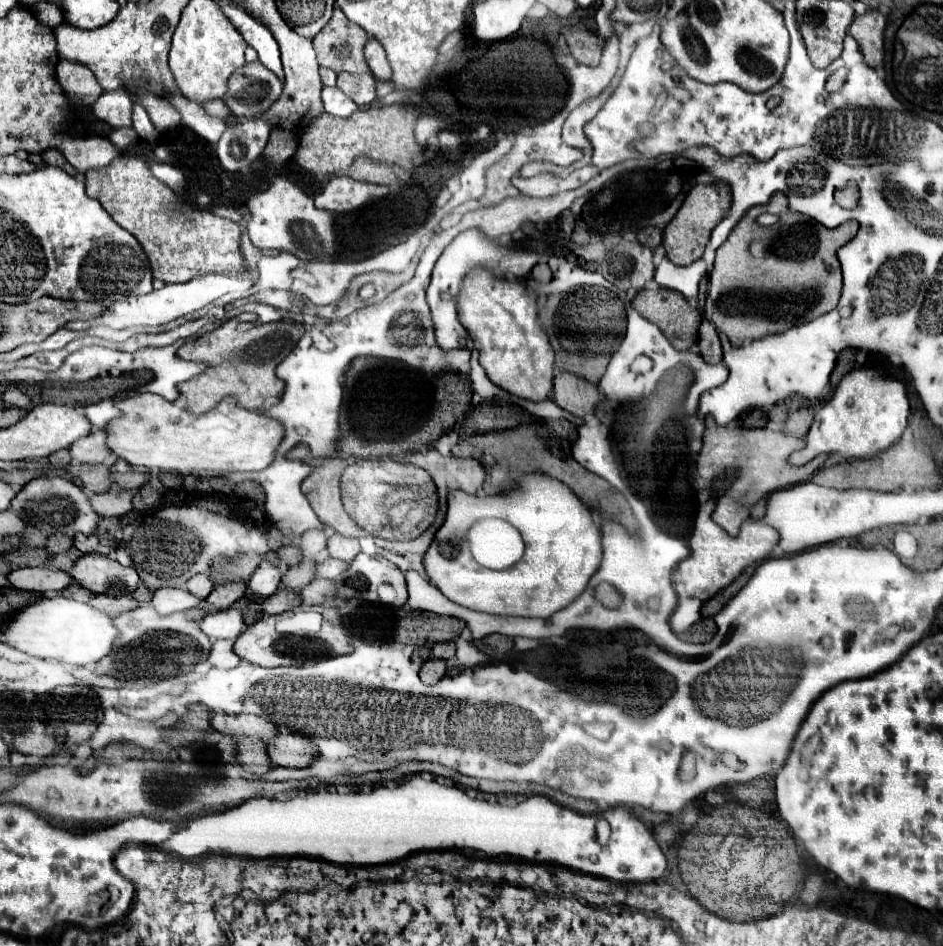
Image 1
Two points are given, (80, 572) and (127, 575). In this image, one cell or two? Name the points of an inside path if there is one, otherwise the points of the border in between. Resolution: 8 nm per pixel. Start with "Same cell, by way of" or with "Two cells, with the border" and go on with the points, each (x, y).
Same cell, by way of (104, 570)

